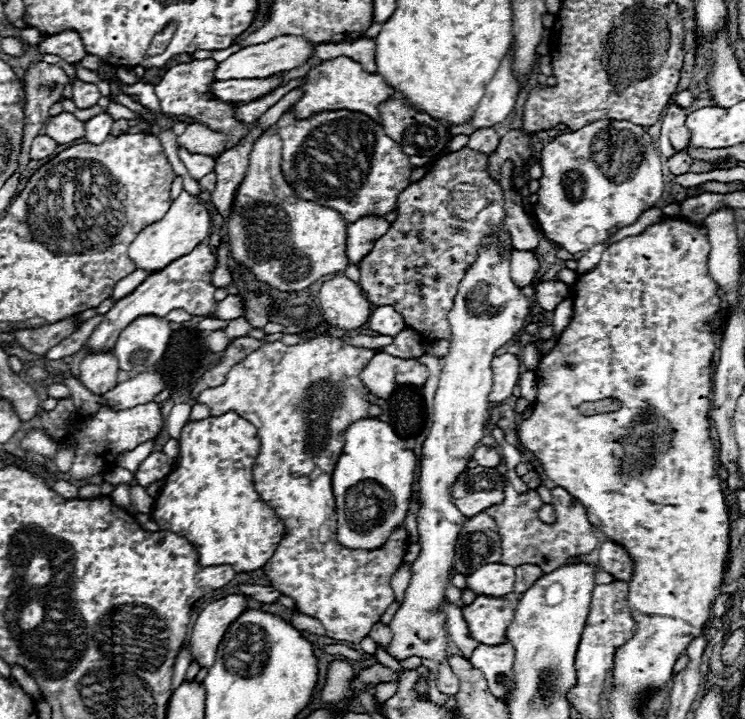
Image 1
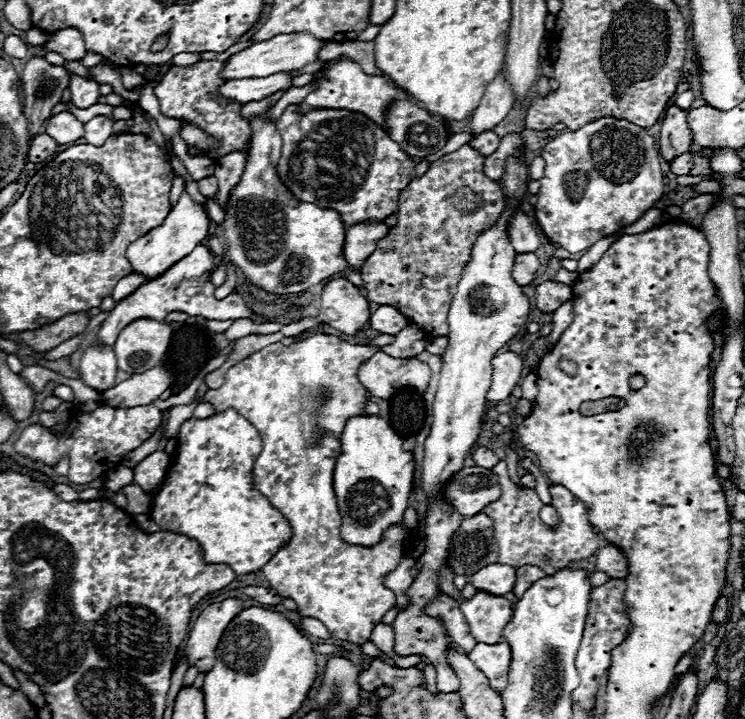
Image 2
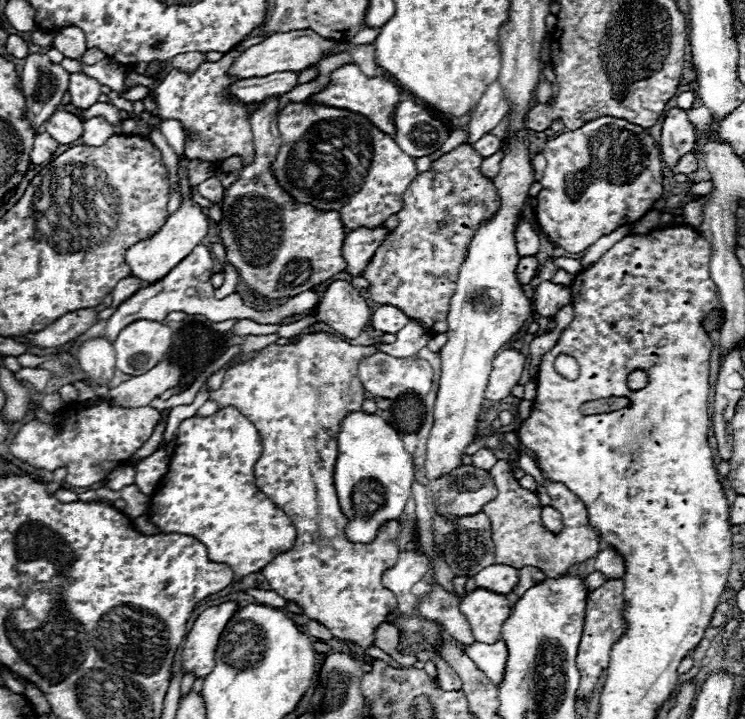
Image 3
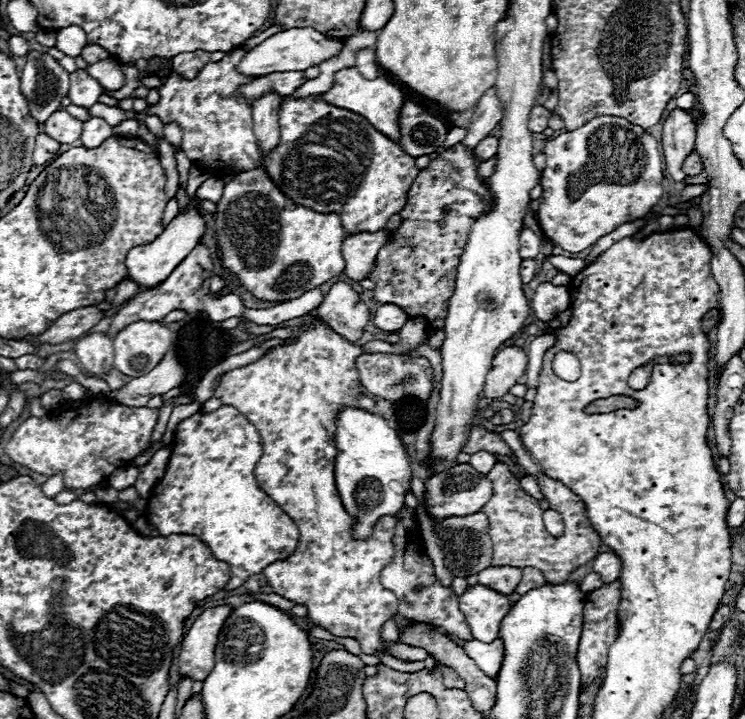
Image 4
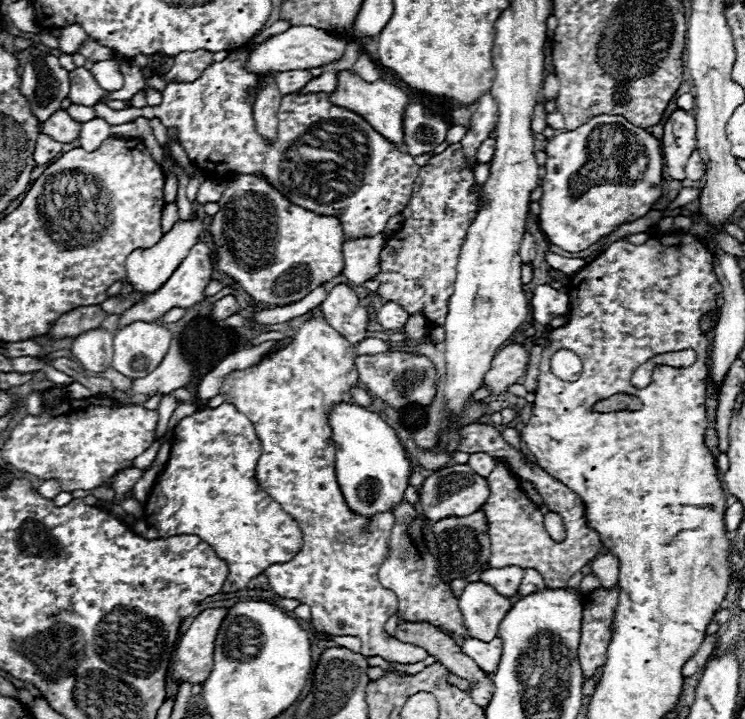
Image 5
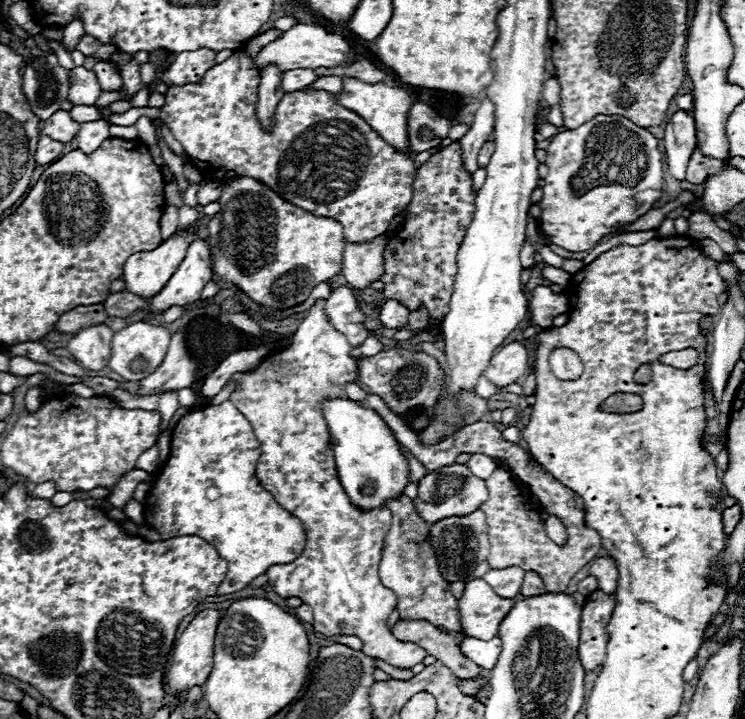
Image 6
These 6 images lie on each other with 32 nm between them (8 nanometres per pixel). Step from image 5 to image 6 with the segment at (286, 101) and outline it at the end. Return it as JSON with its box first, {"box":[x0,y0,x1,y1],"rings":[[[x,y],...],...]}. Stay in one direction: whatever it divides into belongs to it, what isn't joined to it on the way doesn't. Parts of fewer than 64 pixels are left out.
{"box":[98,50,416,242],"rings":[[[236,50],[232,54],[232,58],[228,58],[226,62],[222,64],[216,64],[214,68],[210,68],[204,76],[204,80],[200,84],[186,84],[186,86],[172,86],[168,88],[168,94],[166,94],[166,106],[162,110],[158,108],[132,108],[124,114],[112,114],[108,108],[98,108],[100,112],[104,112],[108,116],[108,120],[112,124],[118,124],[118,126],[132,126],[140,116],[148,116],[148,118],[156,118],[160,116],[166,126],[172,130],[174,138],[182,144],[182,148],[186,150],[190,162],[196,162],[194,166],[202,166],[204,162],[208,162],[208,166],[212,168],[226,168],[226,176],[228,178],[242,178],[242,176],[248,176],[248,178],[254,178],[254,180],[260,180],[264,182],[268,188],[272,188],[274,192],[278,192],[284,200],[288,200],[290,204],[296,204],[308,212],[312,212],[314,216],[324,216],[324,218],[334,218],[336,222],[342,224],[344,228],[344,240],[346,242],[372,242],[376,236],[382,236],[388,232],[388,226],[392,222],[394,216],[398,216],[412,200],[412,182],[414,182],[414,176],[416,176],[416,164],[412,158],[396,152],[392,146],[388,146],[356,112],[344,108],[338,104],[336,96],[326,92],[326,90],[312,90],[312,88],[302,88],[302,90],[296,90],[296,92],[288,92],[282,96],[280,104],[276,106],[276,112],[274,112],[274,126],[270,132],[264,132],[258,118],[256,118],[256,100],[258,100],[258,82],[260,82],[260,76],[258,76],[258,70],[252,66],[252,60],[242,52],[242,50]]]}

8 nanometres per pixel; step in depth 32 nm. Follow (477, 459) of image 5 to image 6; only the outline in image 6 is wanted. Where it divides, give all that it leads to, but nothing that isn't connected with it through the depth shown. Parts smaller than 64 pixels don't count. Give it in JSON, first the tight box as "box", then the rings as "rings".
{"box":[466,454,496,480],"rings":[[[472,454],[470,456],[470,462],[466,464],[470,468],[470,472],[480,478],[480,480],[486,480],[494,470],[496,470],[496,462],[490,458],[490,456],[484,456],[484,454]]]}

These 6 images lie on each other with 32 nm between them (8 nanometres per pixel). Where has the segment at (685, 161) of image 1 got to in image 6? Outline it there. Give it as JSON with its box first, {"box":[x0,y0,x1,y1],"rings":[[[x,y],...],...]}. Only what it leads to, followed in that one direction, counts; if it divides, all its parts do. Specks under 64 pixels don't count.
{"box":[684,148,722,184],"rings":[[[696,148],[696,150],[692,152],[692,156],[690,156],[690,162],[688,162],[686,178],[684,178],[684,180],[692,182],[692,184],[704,184],[714,172],[718,174],[720,168],[722,168],[722,162],[720,162],[720,160],[716,160],[716,164],[714,164],[712,158],[704,156],[704,154],[700,152],[700,148]]]}

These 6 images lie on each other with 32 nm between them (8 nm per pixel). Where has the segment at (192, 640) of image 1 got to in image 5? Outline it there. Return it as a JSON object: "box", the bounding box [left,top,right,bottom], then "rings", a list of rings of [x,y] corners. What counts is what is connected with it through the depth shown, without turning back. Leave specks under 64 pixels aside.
{"box":[168,608,226,686],"rings":[[[208,608],[204,612],[200,612],[194,622],[190,624],[190,628],[178,638],[176,642],[176,654],[172,660],[172,670],[168,674],[168,678],[180,686],[182,682],[190,682],[190,684],[202,684],[202,680],[208,678],[208,674],[212,672],[214,666],[214,642],[216,642],[216,634],[218,628],[222,624],[226,616],[224,608]]]}

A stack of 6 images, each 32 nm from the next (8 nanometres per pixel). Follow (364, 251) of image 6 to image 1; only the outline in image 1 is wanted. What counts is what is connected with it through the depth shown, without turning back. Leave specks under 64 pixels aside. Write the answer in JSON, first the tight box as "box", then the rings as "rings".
{"box":[346,216,388,264],"rings":[[[368,216],[348,226],[346,238],[346,256],[350,264],[360,264],[360,260],[374,248],[376,240],[388,232],[388,222],[384,218]]]}

